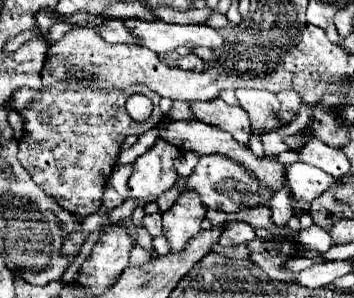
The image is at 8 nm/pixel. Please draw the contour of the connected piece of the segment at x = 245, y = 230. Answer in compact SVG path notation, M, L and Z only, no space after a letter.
M230 221L226 223L226 229L222 231L220 237L220 245L222 247L230 247L230 245L240 245L240 243L248 243L254 241L256 233L248 223L238 223L238 221Z

